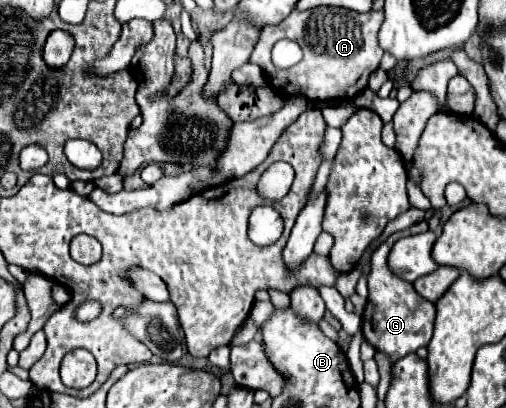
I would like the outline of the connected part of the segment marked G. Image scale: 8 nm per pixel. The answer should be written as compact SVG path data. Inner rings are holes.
M417 222L413 226L409 226L407 230L395 232L391 234L371 256L371 272L367 276L368 280L368 300L367 308L363 312L363 336L365 340L377 350L389 356L389 362L395 364L397 360L401 360L403 356L415 352L421 346L427 346L433 334L433 326L435 326L435 304L425 300L423 296L417 294L417 290L413 288L411 282L395 276L389 270L387 264L387 256L393 248L393 244L405 236L413 236L413 234L421 234L425 232L429 226L427 222Z

